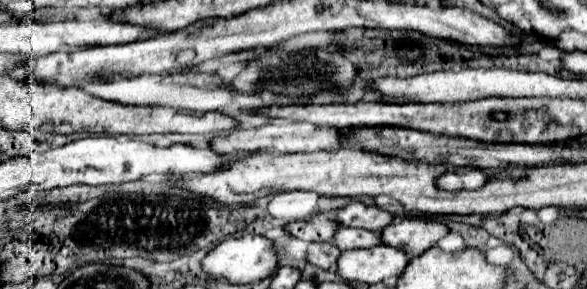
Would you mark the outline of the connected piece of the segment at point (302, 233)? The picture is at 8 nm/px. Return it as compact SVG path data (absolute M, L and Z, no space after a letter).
M318 212L310 220L288 224L286 226L286 232L290 236L300 238L300 240L306 240L306 242L330 242L334 238L334 232L338 232L338 228L340 228L340 224L334 218Z

